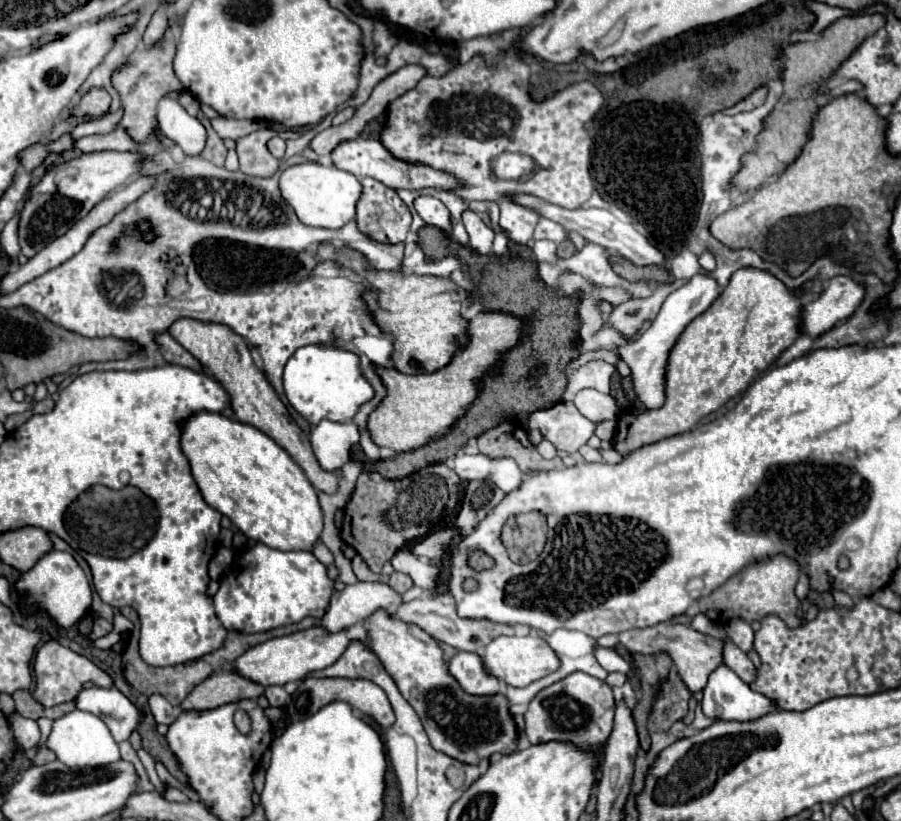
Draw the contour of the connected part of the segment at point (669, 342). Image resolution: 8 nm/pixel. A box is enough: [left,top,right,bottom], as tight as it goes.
[620,274,718,410]

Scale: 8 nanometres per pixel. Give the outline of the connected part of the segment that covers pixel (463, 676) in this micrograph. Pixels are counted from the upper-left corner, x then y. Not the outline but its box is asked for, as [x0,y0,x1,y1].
[450,652,500,694]

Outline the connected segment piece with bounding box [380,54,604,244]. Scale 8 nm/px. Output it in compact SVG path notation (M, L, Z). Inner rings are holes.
M482 54L472 56L470 62L448 70L444 76L424 76L412 90L396 98L388 104L386 122L380 134L380 142L384 148L398 160L410 164L426 164L434 170L442 170L452 174L458 180L458 186L452 190L456 196L466 202L472 200L494 200L500 206L500 228L506 230L508 238L516 244L526 244L532 238L532 232L540 220L536 210L528 206L520 206L514 202L518 194L530 194L560 208L580 208L590 200L594 192L594 184L590 178L590 148L592 140L588 138L584 124L602 108L604 96L590 82L576 82L566 86L564 90L554 92L542 102L534 102L530 96L530 66L520 62L516 56L502 58L496 66L488 66ZM502 152L520 152L530 156L538 170L526 182L502 182L490 178L490 160Z

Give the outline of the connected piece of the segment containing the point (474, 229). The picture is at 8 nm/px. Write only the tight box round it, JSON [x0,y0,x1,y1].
[462,210,494,254]

